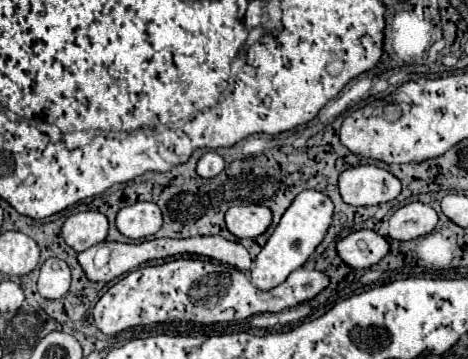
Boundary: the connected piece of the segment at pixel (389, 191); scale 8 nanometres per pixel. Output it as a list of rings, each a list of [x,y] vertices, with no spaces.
[[[378,166],[348,168],[338,178],[338,190],[350,206],[374,206],[394,200],[402,186],[400,180]]]

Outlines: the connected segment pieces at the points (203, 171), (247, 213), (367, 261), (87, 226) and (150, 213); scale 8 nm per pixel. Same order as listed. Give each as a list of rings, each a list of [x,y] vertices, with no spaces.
[[[208,152],[204,154],[198,164],[196,164],[196,174],[202,178],[214,178],[216,174],[220,174],[224,170],[224,158],[218,156],[216,152]]]
[[[250,204],[250,206],[232,206],[228,208],[226,228],[236,238],[256,238],[266,232],[272,222],[272,212],[266,206]]]
[[[374,230],[350,232],[336,244],[336,252],[350,268],[368,268],[378,264],[390,250],[386,238]]]
[[[92,210],[72,214],[62,224],[62,238],[76,252],[82,252],[94,244],[104,242],[106,234],[108,234],[106,216]]]
[[[136,202],[126,206],[116,216],[116,228],[130,240],[152,236],[162,226],[162,212],[154,202]]]

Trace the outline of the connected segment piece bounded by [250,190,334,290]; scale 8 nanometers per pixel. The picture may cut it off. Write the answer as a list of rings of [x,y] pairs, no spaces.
[[[316,190],[300,192],[294,198],[294,202],[288,206],[288,210],[282,214],[278,226],[274,228],[274,232],[268,238],[268,242],[264,244],[264,248],[254,258],[254,266],[250,270],[252,282],[260,290],[270,290],[270,288],[282,284],[288,278],[288,274],[294,272],[296,268],[300,268],[308,260],[308,256],[314,252],[314,248],[322,242],[322,238],[332,222],[332,212],[334,212],[334,204],[322,192],[316,192]]]

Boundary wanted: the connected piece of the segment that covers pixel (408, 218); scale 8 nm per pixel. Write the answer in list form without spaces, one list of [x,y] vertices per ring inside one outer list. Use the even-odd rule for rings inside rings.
[[[412,202],[398,208],[390,218],[388,236],[394,240],[414,240],[426,236],[438,224],[438,214],[432,206],[422,202]]]

